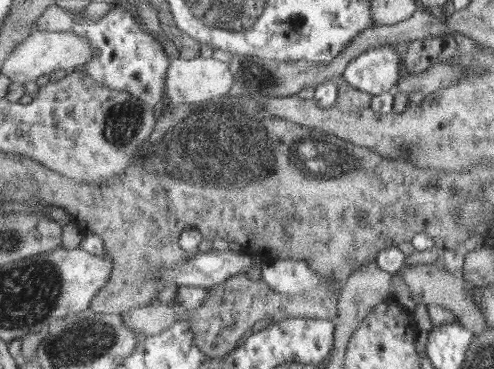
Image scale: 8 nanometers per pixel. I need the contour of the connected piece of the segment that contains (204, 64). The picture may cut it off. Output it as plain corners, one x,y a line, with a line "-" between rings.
203,56
194,59
171,58
171,66
169,66
166,79
167,100
172,103
201,104
223,98
229,96
236,79
231,62
203,58

